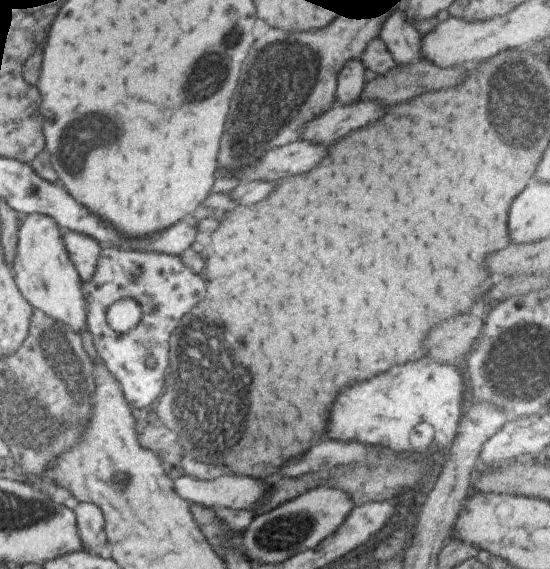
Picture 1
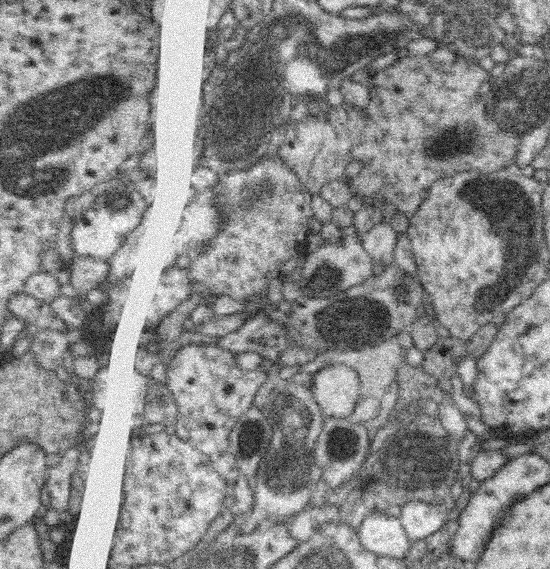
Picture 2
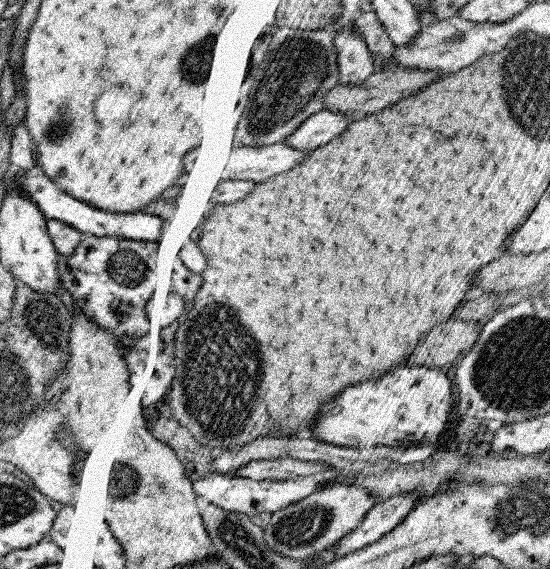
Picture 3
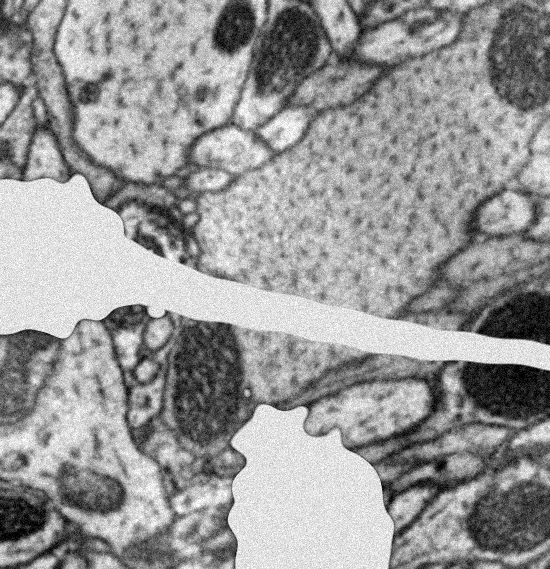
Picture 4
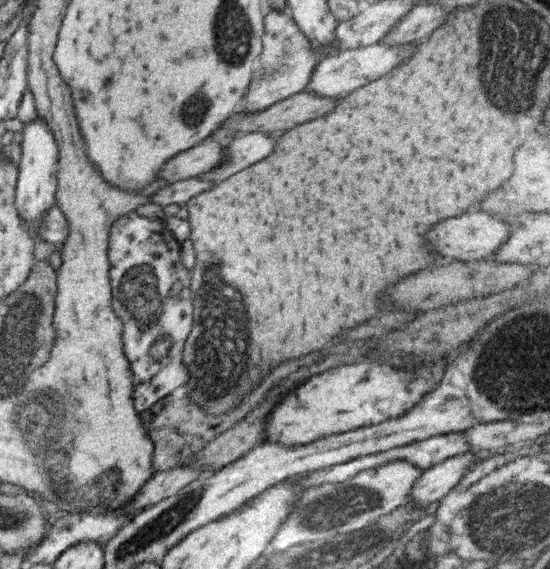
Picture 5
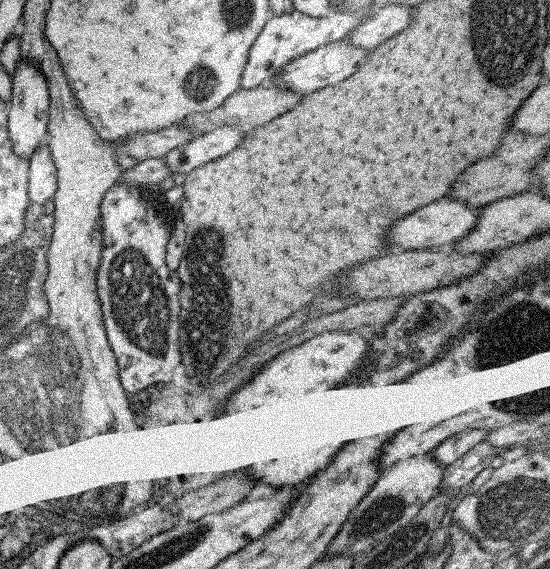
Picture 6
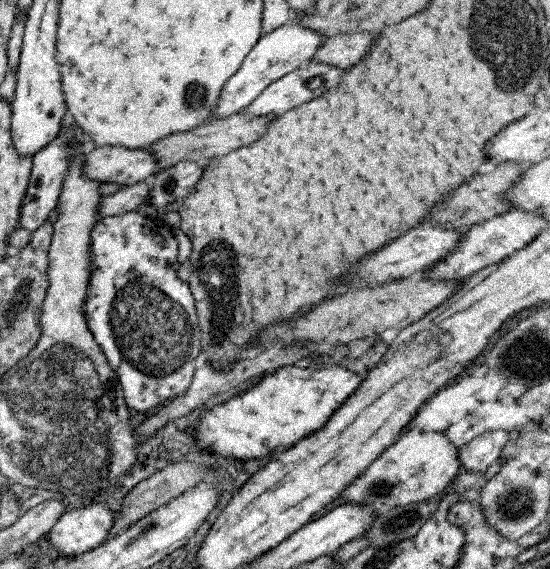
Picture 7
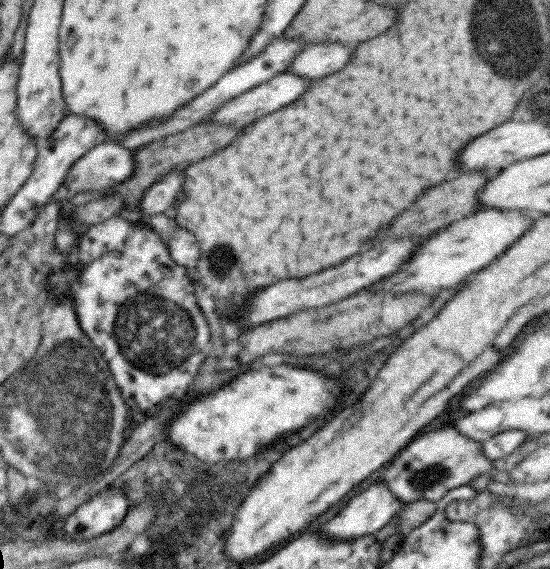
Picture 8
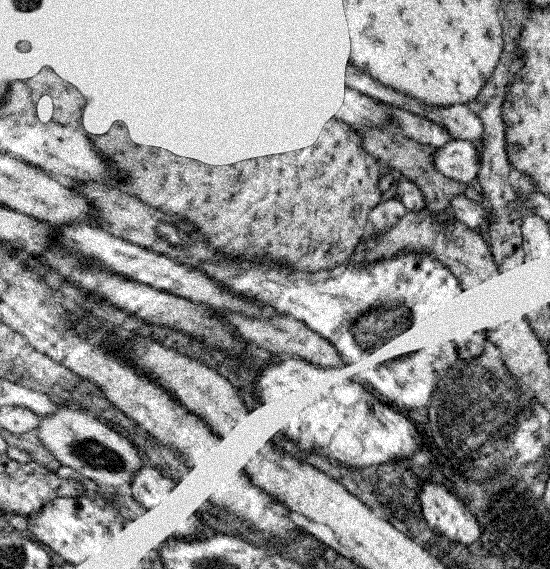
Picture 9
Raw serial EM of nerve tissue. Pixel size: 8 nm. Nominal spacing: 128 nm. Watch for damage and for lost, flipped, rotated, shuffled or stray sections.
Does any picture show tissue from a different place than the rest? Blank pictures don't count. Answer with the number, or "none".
2

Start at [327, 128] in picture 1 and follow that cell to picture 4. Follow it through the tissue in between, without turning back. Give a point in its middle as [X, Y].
[279, 134]

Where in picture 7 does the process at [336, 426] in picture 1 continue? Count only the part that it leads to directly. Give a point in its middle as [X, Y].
[285, 407]

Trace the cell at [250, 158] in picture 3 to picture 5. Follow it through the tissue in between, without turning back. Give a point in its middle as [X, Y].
[201, 159]

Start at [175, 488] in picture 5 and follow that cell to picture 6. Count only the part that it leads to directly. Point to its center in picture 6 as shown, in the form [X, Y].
[120, 537]

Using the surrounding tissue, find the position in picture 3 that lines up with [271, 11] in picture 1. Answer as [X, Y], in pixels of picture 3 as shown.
[282, 15]

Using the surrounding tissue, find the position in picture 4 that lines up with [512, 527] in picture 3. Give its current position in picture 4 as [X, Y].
[504, 531]

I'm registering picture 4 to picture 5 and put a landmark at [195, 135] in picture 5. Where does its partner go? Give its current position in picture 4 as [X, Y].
[201, 116]

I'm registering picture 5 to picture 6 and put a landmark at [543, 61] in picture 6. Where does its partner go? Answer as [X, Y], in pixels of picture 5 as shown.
[545, 75]

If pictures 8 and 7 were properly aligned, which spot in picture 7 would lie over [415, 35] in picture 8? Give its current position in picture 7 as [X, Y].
[407, 32]

